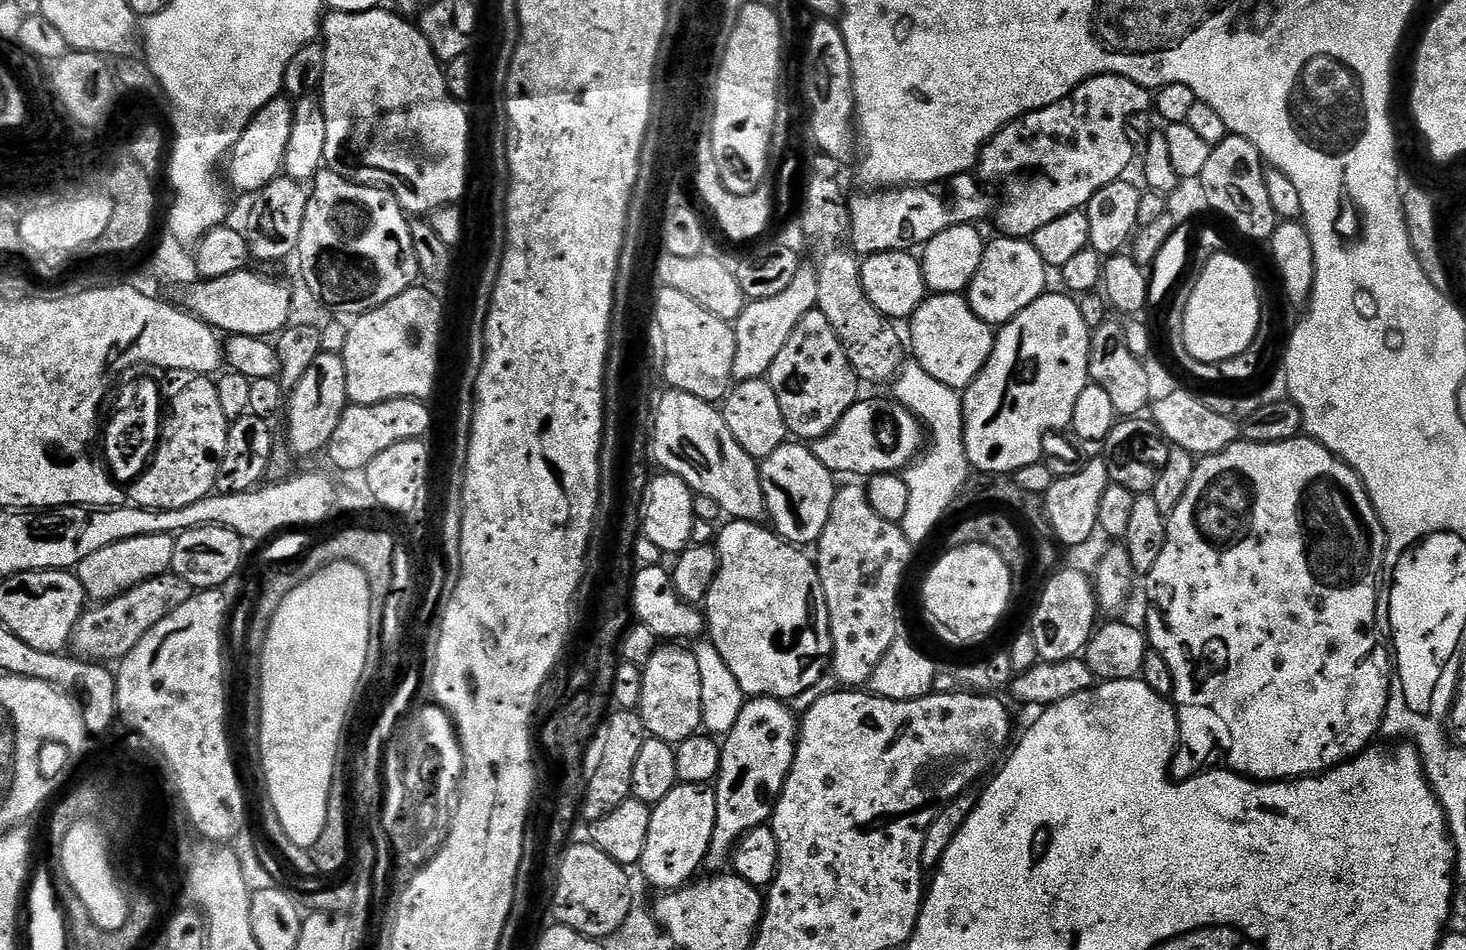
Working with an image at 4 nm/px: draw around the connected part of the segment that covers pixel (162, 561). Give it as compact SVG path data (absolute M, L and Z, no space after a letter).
M146 534L138 538L126 538L126 542L114 542L106 550L90 554L74 570L82 582L84 595L89 601L103 602L121 596L126 590L169 571L174 558L174 539L166 534Z

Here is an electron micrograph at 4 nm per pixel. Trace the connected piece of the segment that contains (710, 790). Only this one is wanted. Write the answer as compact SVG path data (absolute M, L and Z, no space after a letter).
M677 783L670 794L653 807L650 834L646 834L646 850L642 850L638 871L654 887L660 888L656 890L684 887L697 875L696 867L707 861L715 817L716 789L712 784Z

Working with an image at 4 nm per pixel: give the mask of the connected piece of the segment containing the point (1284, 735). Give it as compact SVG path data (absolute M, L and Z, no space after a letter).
M1304 434L1295 436L1293 440L1273 444L1237 442L1218 454L1203 457L1197 463L1194 478L1190 478L1190 486L1186 486L1186 494L1182 494L1182 502L1178 502L1167 521L1166 546L1162 546L1162 554L1158 554L1158 562L1154 562L1154 570L1150 570L1146 577L1146 635L1149 645L1155 652L1162 654L1162 658L1166 658L1166 666L1170 666L1170 674L1174 678L1172 696L1175 703L1215 710L1226 721L1228 735L1235 736L1236 766L1254 775L1287 775L1312 769L1327 772L1365 751L1375 741L1372 739L1377 739L1380 724L1384 721L1392 678L1389 649L1383 643L1376 644L1378 588L1374 581L1382 568L1386 537L1380 515L1364 489L1360 475L1333 452L1326 450L1326 446Z

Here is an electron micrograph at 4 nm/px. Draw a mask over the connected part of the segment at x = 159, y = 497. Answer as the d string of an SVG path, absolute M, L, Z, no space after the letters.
M192 378L188 385L172 400L172 409L167 409L162 420L160 443L148 465L130 485L130 500L138 508L157 508L158 510L178 510L182 506L190 506L190 502L198 502L198 498L213 495L218 466L222 462L222 454L226 454L226 438L229 421L222 414L222 406L218 402L216 380L212 378Z

